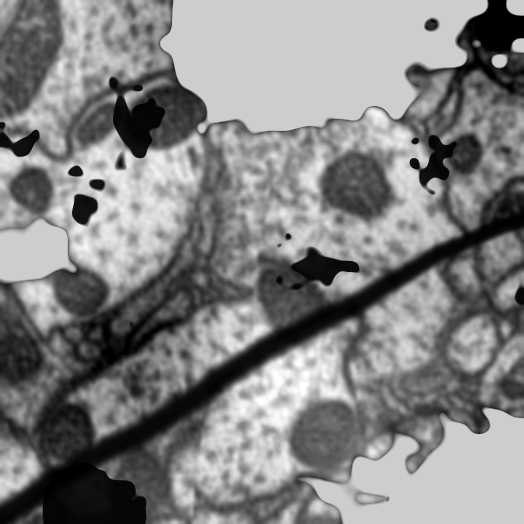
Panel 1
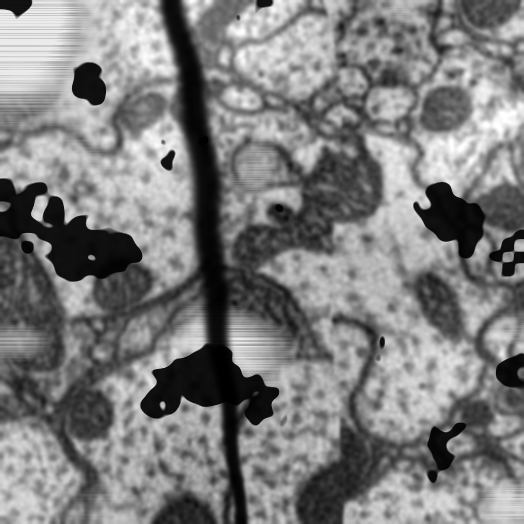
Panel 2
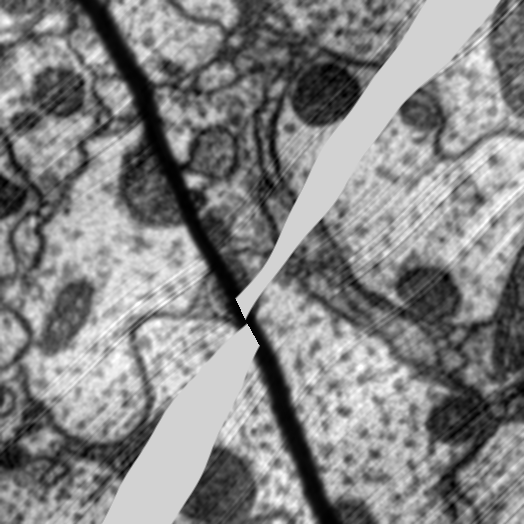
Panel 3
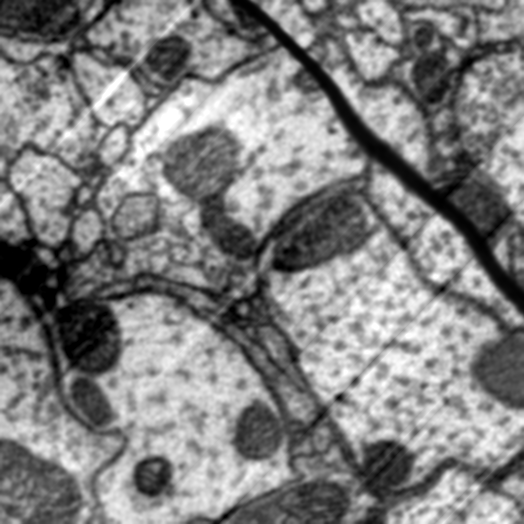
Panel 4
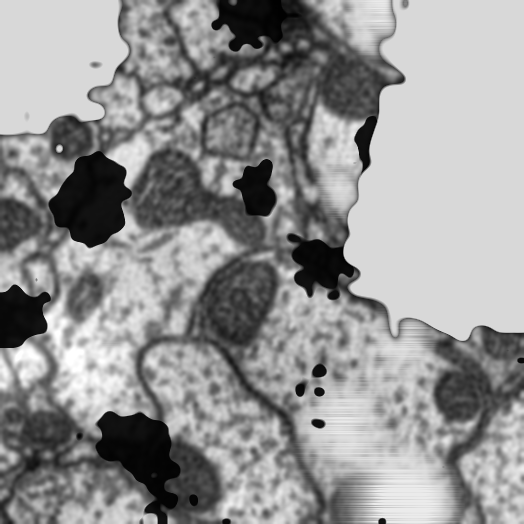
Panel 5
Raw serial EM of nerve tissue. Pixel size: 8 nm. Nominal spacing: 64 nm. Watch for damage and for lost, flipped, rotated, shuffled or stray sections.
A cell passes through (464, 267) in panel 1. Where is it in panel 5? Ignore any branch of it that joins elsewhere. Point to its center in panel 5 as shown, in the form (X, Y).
(39, 271)

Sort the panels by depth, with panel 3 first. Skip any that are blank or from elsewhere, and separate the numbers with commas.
3, 2, 5, 4, 1

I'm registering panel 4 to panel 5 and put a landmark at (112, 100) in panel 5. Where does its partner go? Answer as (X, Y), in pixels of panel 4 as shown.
(120, 94)

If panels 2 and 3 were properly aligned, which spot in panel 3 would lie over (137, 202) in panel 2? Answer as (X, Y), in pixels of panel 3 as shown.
(421, 205)

